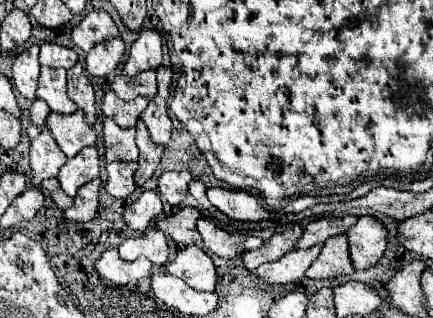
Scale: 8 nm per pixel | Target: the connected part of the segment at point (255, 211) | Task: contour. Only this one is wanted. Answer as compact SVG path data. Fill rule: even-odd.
M209 187L207 189L209 201L225 213L233 221L263 221L269 219L269 211L265 211L259 201L241 189L227 189L227 187Z

